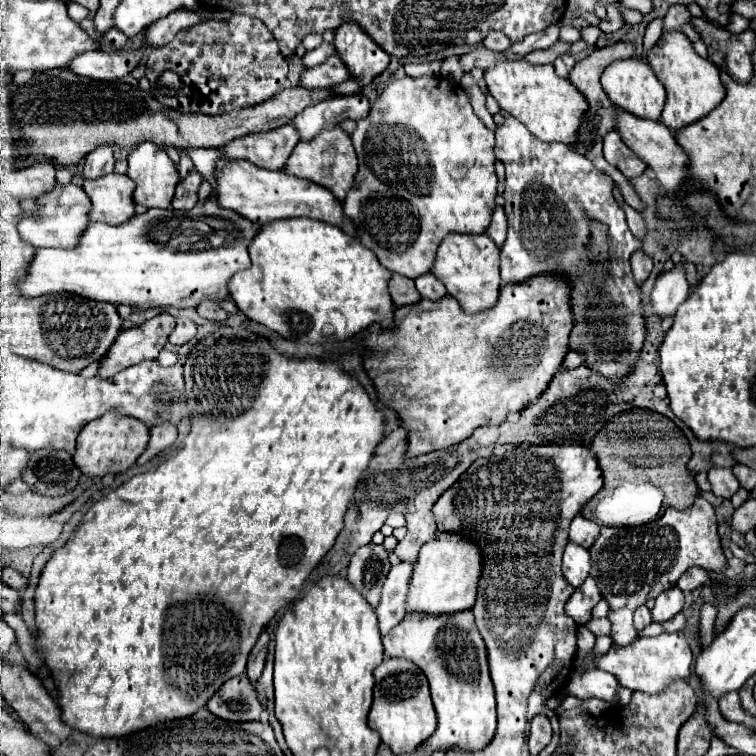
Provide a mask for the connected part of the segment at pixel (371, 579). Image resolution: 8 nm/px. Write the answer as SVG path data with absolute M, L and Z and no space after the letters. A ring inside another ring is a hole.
M366 544L358 548L348 566L348 580L354 588L376 608L380 602L380 590L390 570L388 552L382 544Z

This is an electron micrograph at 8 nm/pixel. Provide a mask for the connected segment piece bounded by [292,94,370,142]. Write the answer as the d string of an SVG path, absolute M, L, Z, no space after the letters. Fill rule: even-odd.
M362 94L336 96L304 108L304 112L300 112L300 116L292 120L292 126L298 132L300 142L308 142L314 136L318 136L322 130L332 130L346 118L358 120L366 116L368 110L370 104Z

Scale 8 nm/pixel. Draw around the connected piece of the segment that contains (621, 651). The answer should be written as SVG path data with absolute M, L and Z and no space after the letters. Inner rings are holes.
M684 632L678 634L660 634L654 638L638 638L626 648L612 646L604 656L598 658L598 668L614 674L620 680L620 686L630 690L640 690L646 694L658 694L676 680L688 680L692 674L694 654L686 640Z

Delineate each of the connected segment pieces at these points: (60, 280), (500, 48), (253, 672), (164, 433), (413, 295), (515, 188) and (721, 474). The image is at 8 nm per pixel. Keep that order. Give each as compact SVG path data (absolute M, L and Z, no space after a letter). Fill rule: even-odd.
M212 198L204 204L198 204L194 206L192 210L174 210L174 208L168 208L168 210L158 210L158 208L152 208L152 210L146 210L144 214L136 214L132 216L132 220L126 220L124 224L118 224L118 226L110 226L110 224L104 224L104 222L90 222L88 228L82 232L78 244L74 248L36 248L36 254L28 266L28 272L24 278L16 280L16 288L18 292L24 296L24 298L36 298L36 296L44 296L44 294L52 294L52 292L70 292L70 294L78 294L78 296L84 296L84 298L90 298L90 300L96 300L96 302L110 302L110 304L126 304L126 306L132 306L132 308L138 308L138 310L146 310L146 308L160 308L160 306L176 306L176 308L194 308L198 306L204 298L210 298L214 302L220 302L222 298L228 296L228 276L232 276L234 272L238 270L244 270L250 266L250 258L248 258L248 244L250 240L254 238L258 226L252 224L250 220L238 216L236 212L232 210L226 210L226 208L220 208Z
M488 32L488 36L482 42L488 50L496 50L496 52L504 52L512 42L502 34L502 32Z
M262 632L258 642L254 644L252 652L250 652L250 658L248 658L248 678L252 684L256 684L256 680L260 678L262 674L262 668L264 668L264 660L266 660L266 650L268 650L268 634Z
M162 422L162 424L156 424L152 430L150 430L150 444L148 448L144 450L144 454L138 458L136 464L146 464L150 458L154 458L158 452L162 452L164 448L172 446L176 440L176 426L172 422Z
M392 274L390 282L388 282L388 290L392 296L392 302L396 302L396 306L404 306L404 304L414 304L420 300L420 294L414 286L414 280L408 280L400 274Z
M506 116L504 124L496 128L496 148L494 154L506 166L506 186L504 186L504 212L508 216L508 236L500 248L500 276L502 282L522 282L540 272L566 272L572 276L572 310L574 310L574 330L570 334L570 350L582 352L586 366L594 372L610 378L612 382L622 382L628 376L642 344L644 344L644 312L640 308L640 286L634 284L630 274L630 254L640 248L640 240L628 230L622 208L612 196L614 180L594 168L594 164L576 154L568 144L562 142L540 142L528 132L528 128L512 116ZM586 218L596 218L608 224L610 242L610 266L602 270L592 266L586 252L588 242L588 222Z
M710 468L708 480L712 484L712 492L720 498L732 498L736 494L736 490L740 488L740 484L730 468Z

